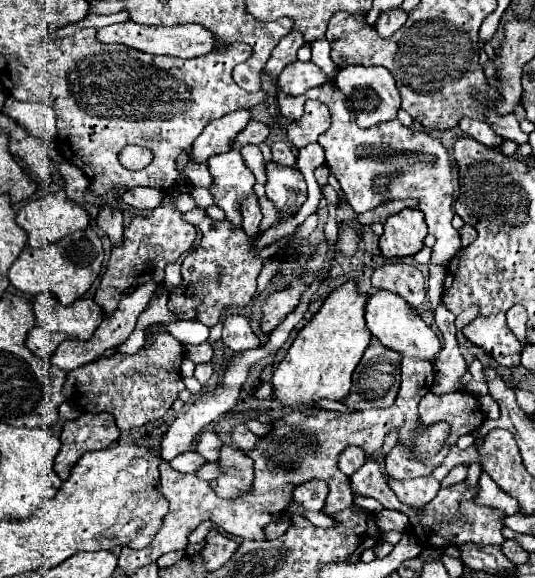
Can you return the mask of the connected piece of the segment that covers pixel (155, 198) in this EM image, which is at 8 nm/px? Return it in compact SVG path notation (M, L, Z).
M137 187L127 191L123 197L119 197L119 201L137 209L155 209L161 205L161 199L163 199L161 189L153 189L153 187Z

